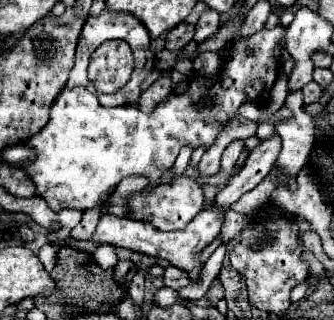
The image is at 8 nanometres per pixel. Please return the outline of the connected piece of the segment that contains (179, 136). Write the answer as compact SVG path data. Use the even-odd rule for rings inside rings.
M276 26L274 30L260 30L248 40L238 40L234 42L230 50L230 60L226 64L226 74L234 80L234 84L224 90L222 80L218 76L214 78L204 78L204 76L194 76L190 80L190 86L184 94L170 94L166 102L156 106L152 112L142 112L136 106L118 106L118 108L104 108L100 106L96 94L88 92L86 88L78 86L72 90L64 90L54 106L52 106L52 118L40 130L38 134L30 136L24 146L34 150L34 160L32 162L20 162L18 168L24 170L24 174L34 182L36 186L36 196L44 198L50 210L60 212L64 208L80 208L80 210L90 210L94 206L102 206L106 198L102 198L106 192L110 192L124 176L130 174L146 174L152 180L160 180L164 172L168 172L180 152L182 146L190 144L192 148L202 146L212 146L214 138L218 132L226 126L226 120L238 114L238 108L242 102L256 98L256 102L262 102L268 98L276 76L278 76L278 62L274 58L274 46L282 42L284 28Z

